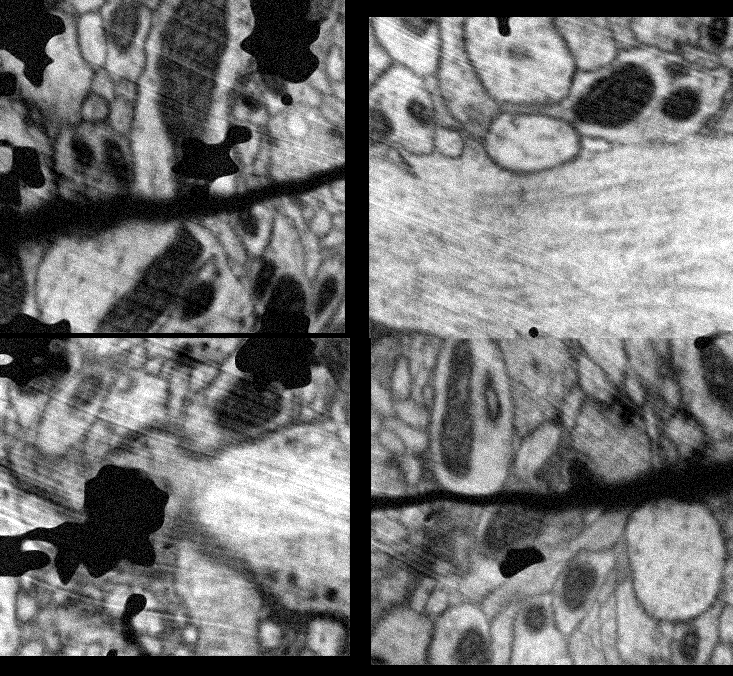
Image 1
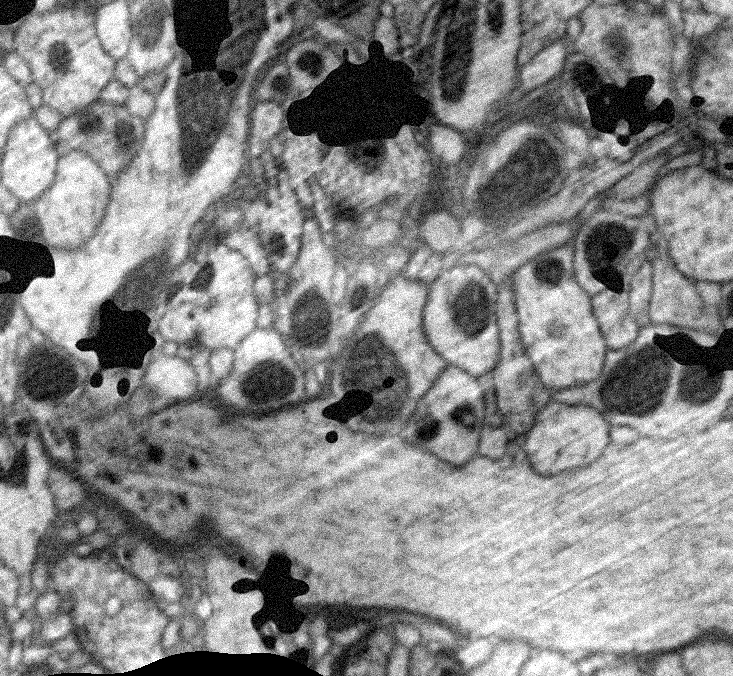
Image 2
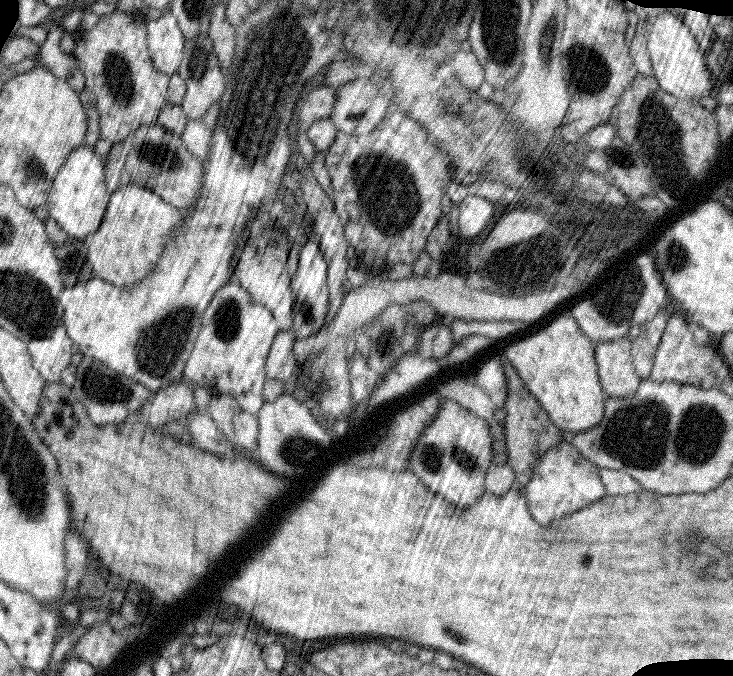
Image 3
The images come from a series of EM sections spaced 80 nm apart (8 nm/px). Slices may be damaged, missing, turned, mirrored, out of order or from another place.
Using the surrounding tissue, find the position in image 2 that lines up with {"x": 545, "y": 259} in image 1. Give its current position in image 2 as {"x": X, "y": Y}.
{"x": 573, "y": 568}

